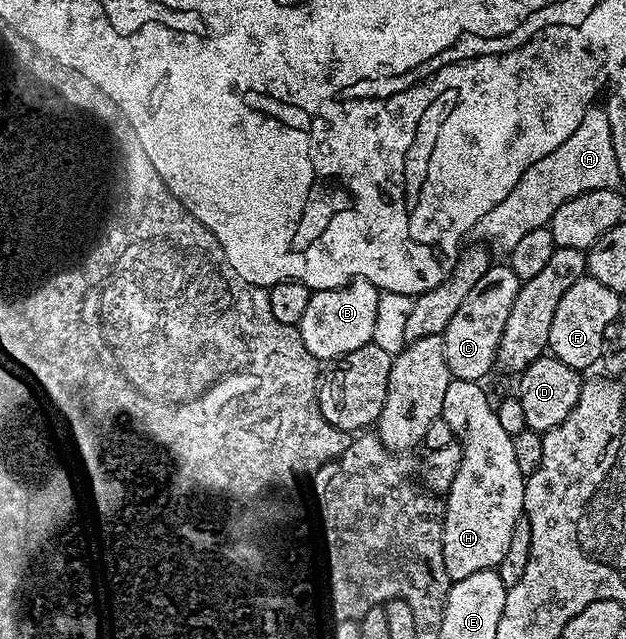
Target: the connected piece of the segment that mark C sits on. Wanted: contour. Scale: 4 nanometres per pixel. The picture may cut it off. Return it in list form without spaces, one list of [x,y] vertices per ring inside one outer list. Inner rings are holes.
[[[489,266],[488,272],[478,281],[466,301],[462,301],[458,313],[450,317],[450,325],[446,325],[443,337],[446,365],[453,379],[480,383],[494,371],[498,345],[502,341],[502,329],[506,329],[506,320],[514,306],[514,297],[518,297],[520,292],[521,282],[512,267]]]

